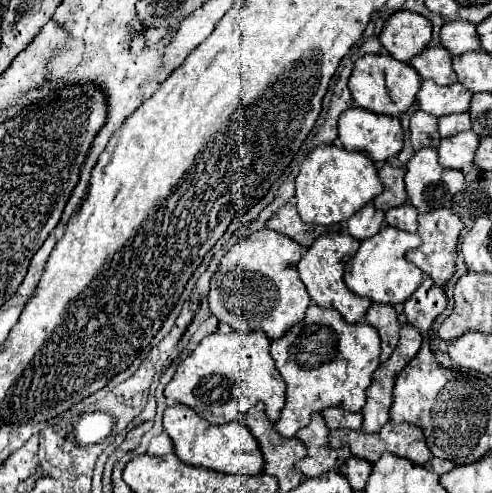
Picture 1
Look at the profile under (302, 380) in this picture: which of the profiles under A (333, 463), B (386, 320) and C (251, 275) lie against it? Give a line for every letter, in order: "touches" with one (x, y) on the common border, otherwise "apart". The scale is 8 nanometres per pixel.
A: touches (308, 423)
B: touches (379, 337)
C: touches (293, 324)

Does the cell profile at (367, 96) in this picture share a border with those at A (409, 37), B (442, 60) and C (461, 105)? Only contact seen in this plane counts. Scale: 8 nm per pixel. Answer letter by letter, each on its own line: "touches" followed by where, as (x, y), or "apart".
A: touches (394, 57)
B: touches (415, 71)
C: touches (417, 92)

